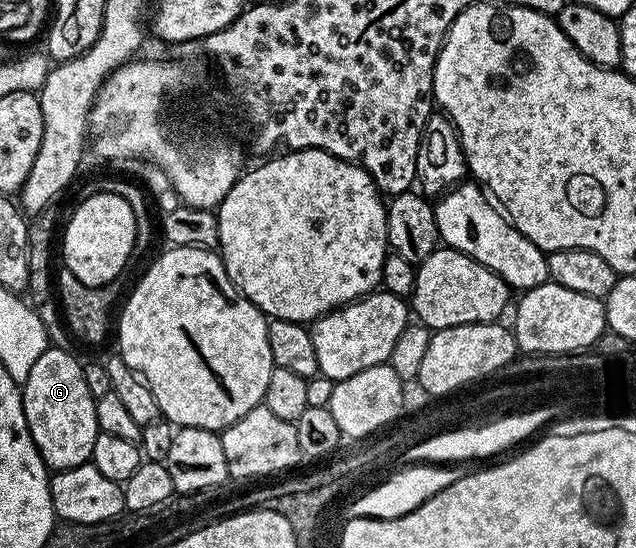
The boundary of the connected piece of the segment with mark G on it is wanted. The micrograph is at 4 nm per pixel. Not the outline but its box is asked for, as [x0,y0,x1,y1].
[22,345,100,472]

